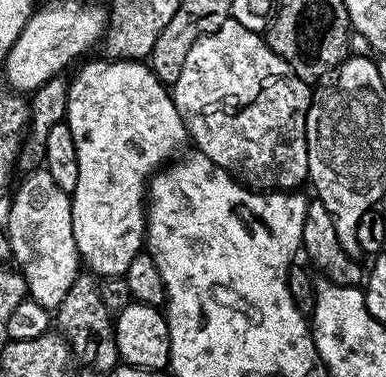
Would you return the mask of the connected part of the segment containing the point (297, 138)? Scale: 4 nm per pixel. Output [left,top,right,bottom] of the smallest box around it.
[171,21,311,191]

